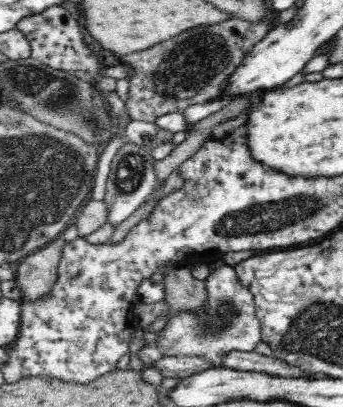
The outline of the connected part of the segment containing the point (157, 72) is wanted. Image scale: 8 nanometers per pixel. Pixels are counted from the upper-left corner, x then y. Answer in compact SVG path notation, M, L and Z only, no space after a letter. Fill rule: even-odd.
M227 19L201 25L141 52L124 55L121 63L129 68L129 91L122 100L131 121L154 122L166 114L183 114L189 106L216 100L221 86L243 58L270 31L269 20L253 24Z

